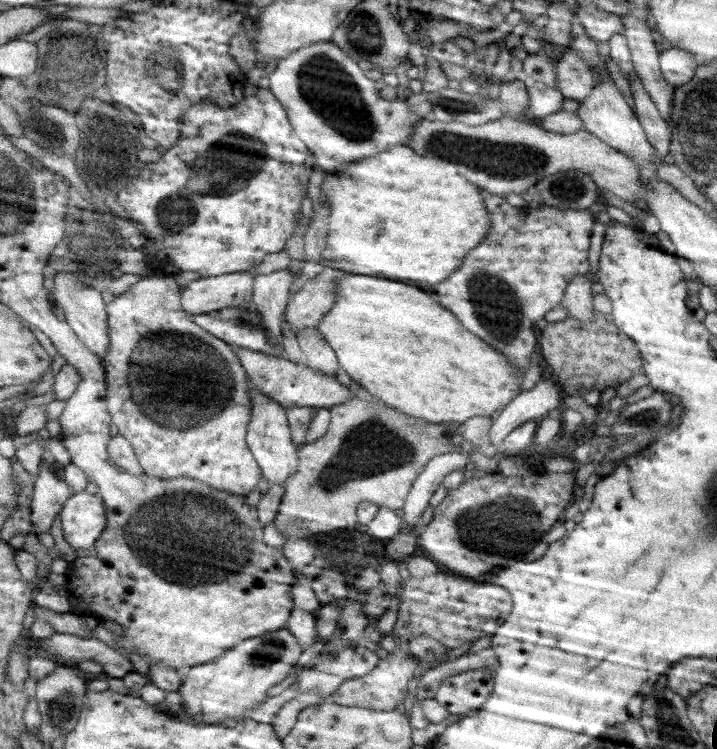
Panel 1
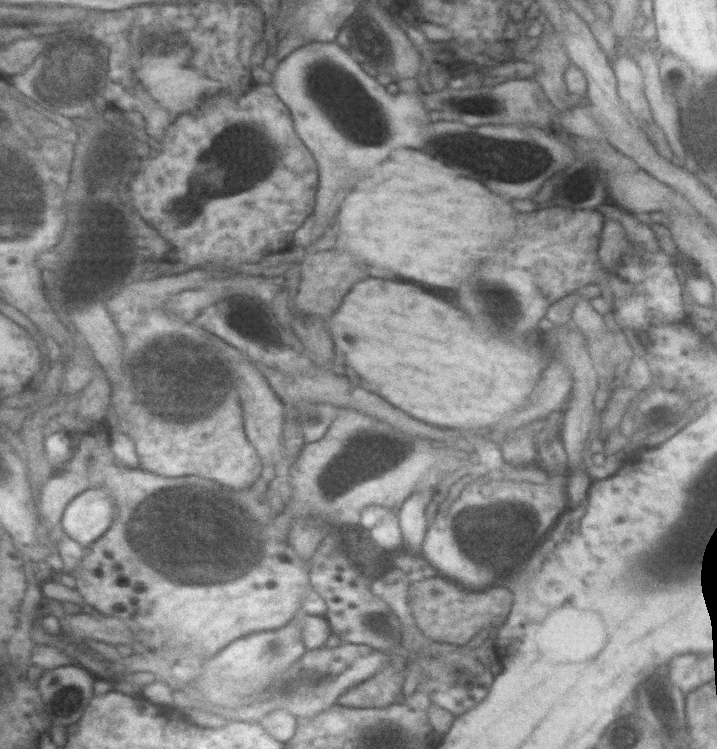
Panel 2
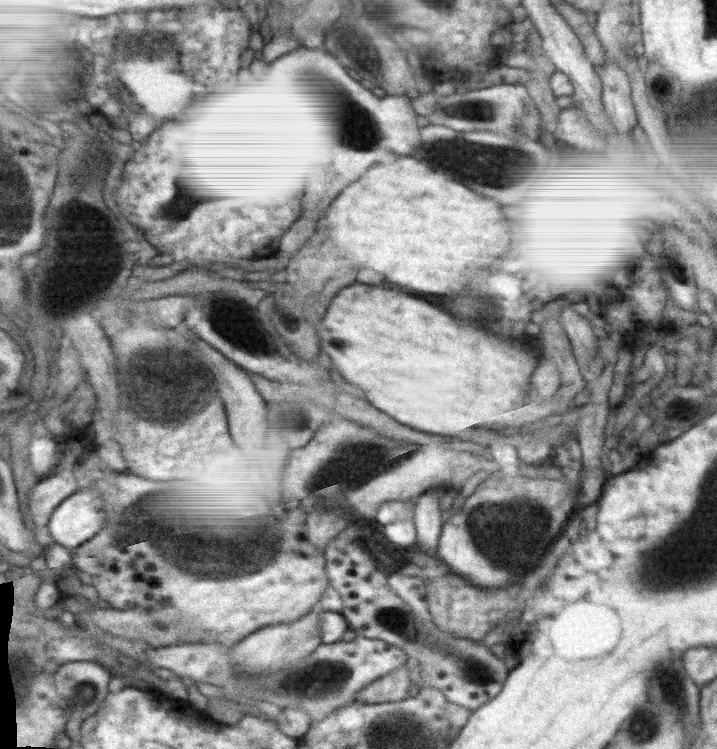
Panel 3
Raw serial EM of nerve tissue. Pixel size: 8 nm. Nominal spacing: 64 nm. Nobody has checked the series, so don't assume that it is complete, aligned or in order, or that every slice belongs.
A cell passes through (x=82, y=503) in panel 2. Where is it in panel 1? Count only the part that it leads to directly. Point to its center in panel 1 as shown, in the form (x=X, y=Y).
(x=85, y=520)

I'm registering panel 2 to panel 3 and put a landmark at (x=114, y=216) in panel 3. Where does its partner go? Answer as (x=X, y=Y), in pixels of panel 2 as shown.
(x=128, y=211)

